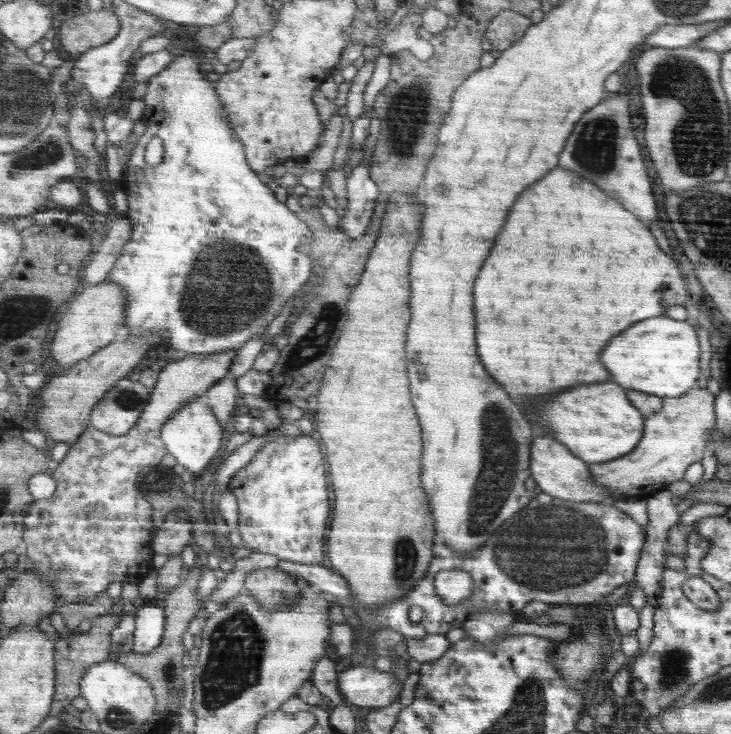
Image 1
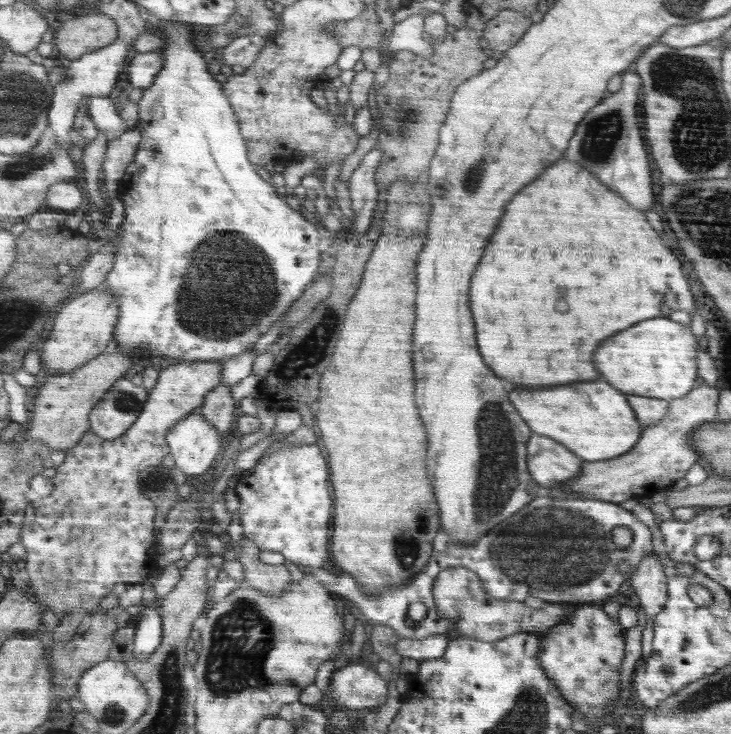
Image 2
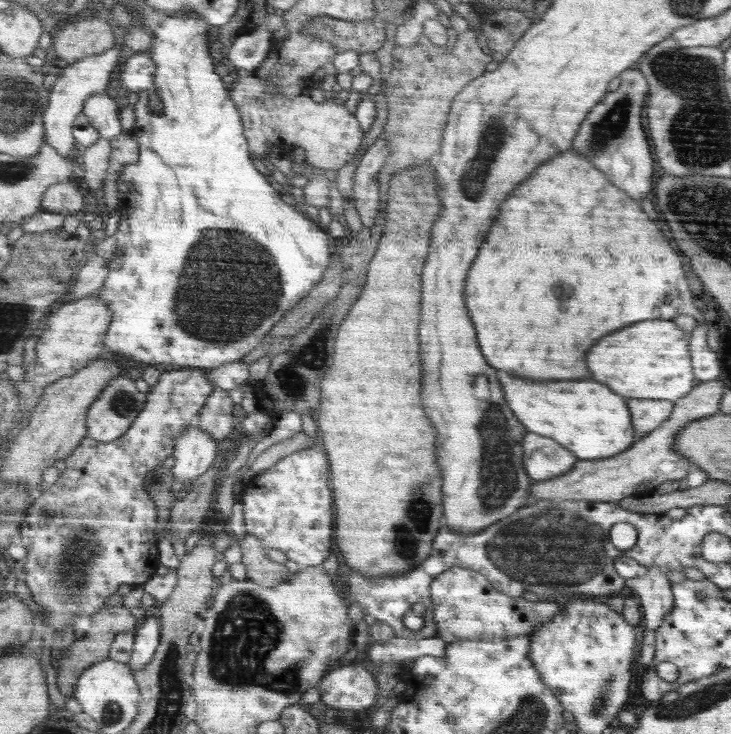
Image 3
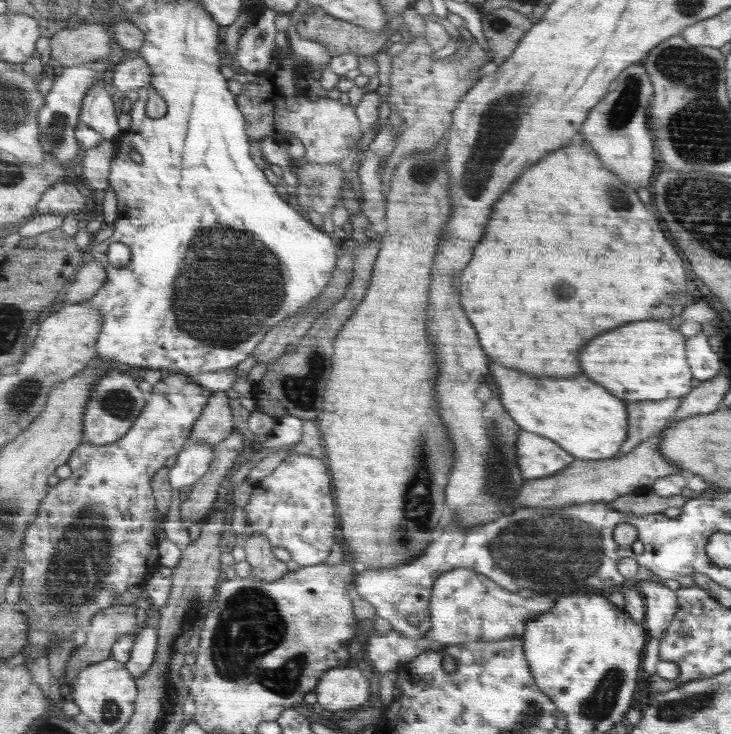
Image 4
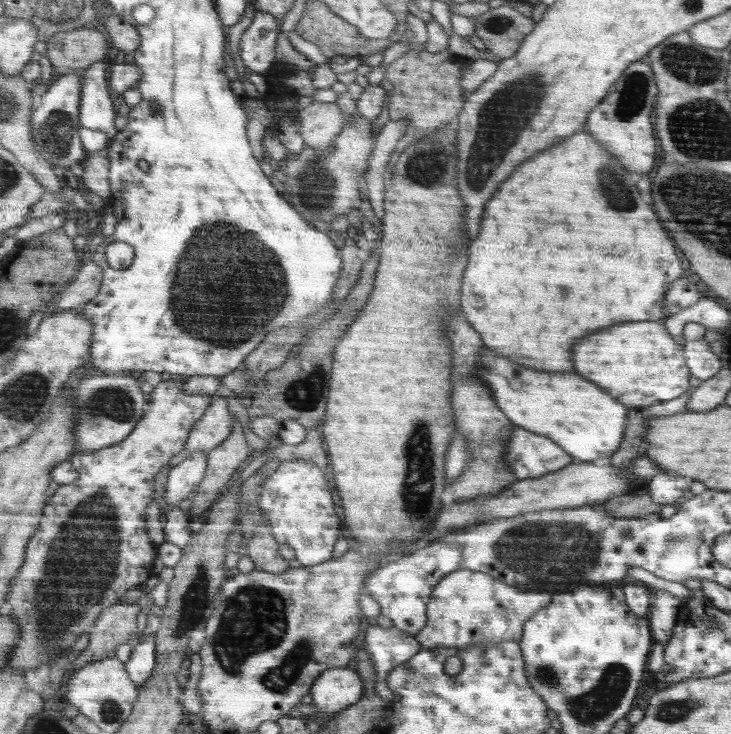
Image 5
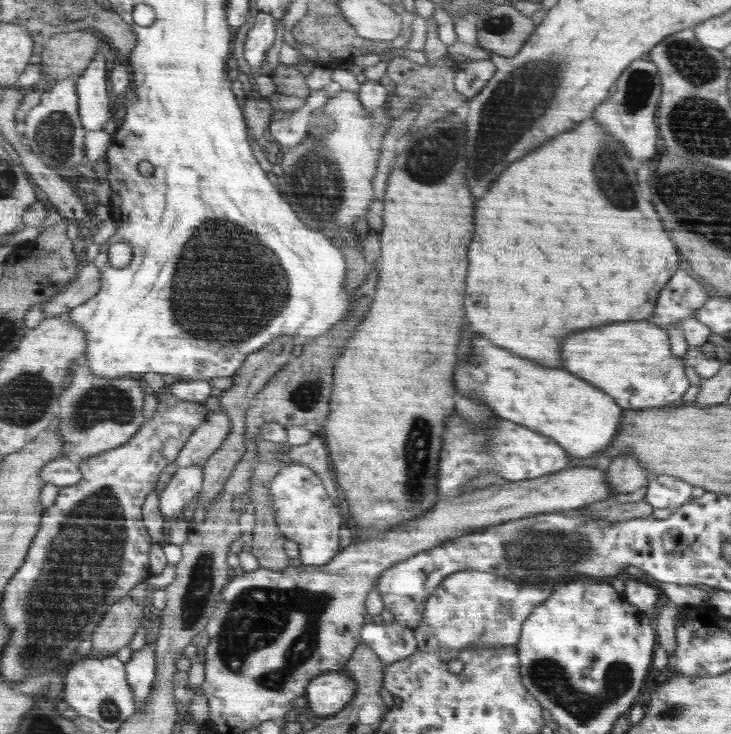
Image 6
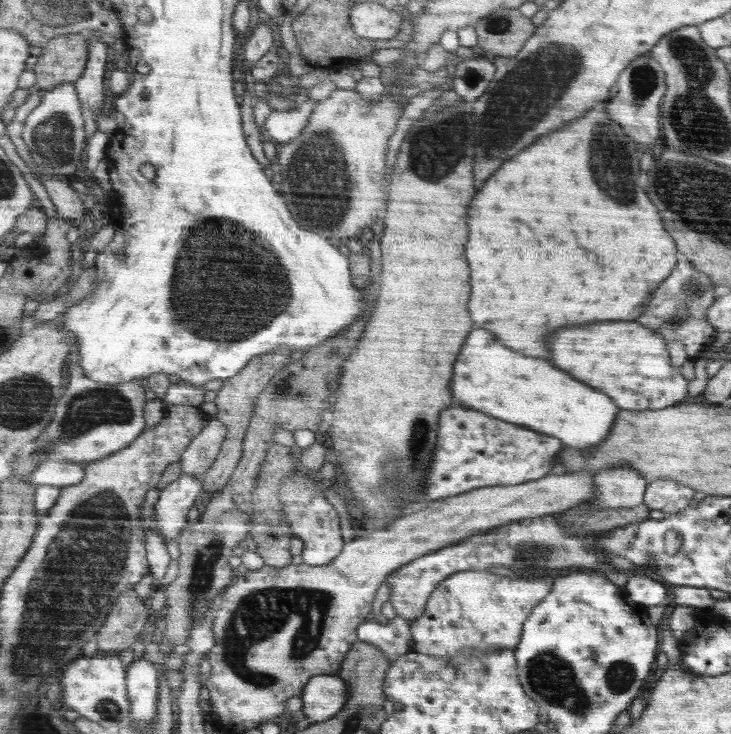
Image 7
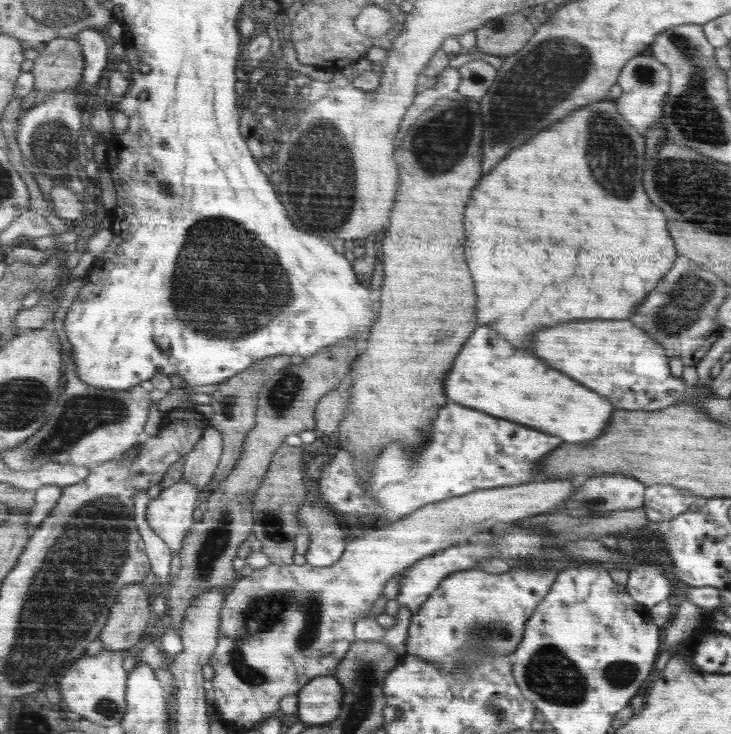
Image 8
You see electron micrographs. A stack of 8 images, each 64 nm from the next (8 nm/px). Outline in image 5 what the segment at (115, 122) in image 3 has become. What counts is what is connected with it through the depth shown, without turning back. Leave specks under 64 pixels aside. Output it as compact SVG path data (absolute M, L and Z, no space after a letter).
M104 62L93 64L85 71L82 93L81 122L90 130L100 130L114 140L120 131L116 128L116 104L114 104L110 75Z

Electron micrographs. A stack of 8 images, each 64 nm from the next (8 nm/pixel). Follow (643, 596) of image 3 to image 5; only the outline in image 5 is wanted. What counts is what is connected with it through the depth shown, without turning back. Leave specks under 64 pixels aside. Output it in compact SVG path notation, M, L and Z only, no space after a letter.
M648 588L650 592L650 630L663 645L670 640L682 602L665 591Z

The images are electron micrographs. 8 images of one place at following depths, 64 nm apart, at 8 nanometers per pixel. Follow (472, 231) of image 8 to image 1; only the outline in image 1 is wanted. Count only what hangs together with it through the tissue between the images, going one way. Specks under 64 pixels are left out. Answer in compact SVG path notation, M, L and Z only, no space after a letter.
M558 168L550 172L550 176L544 176L538 184L534 184L534 188L526 188L526 194L522 192L522 196L518 196L518 204L514 204L514 212L510 212L510 220L506 222L508 224L502 230L502 236L498 236L498 244L494 244L494 248L490 250L490 260L486 260L486 268L482 268L482 276L478 276L478 284L474 284L474 300L478 300L478 352L482 352L482 360L486 360L486 368L490 368L494 380L502 380L502 384L506 384L506 392L514 396L516 404L534 404L544 394L556 394L560 390L578 384L608 380L610 374L604 370L604 366L598 360L598 354L604 350L606 342L644 318L666 315L670 310L680 309L688 298L676 262L658 248L654 236L638 220L638 216L624 210L620 202L606 196L598 186L578 176L576 172Z

